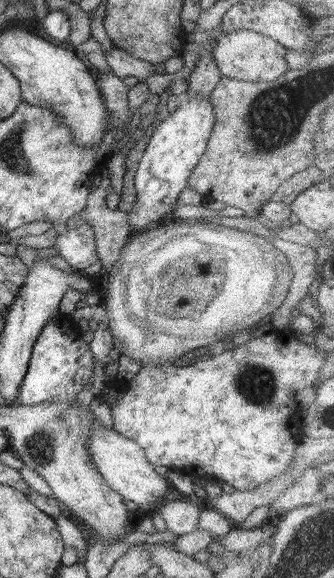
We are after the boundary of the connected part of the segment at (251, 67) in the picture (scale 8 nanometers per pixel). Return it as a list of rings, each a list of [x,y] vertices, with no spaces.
[[[242,29],[222,32],[214,40],[211,55],[224,77],[246,82],[272,82],[289,70],[285,59],[286,49],[273,38],[253,30]]]

